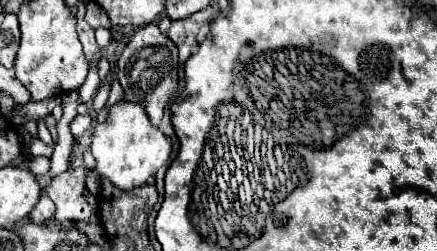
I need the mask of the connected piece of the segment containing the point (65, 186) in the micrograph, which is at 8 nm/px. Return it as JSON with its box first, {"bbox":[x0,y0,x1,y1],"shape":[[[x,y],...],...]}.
{"bbox":[47,169,99,223],"shape":[[[71,169],[55,177],[47,189],[47,195],[55,203],[55,219],[65,221],[89,221],[99,223],[99,211],[91,207],[85,197],[85,179],[91,173],[91,169]]]}

